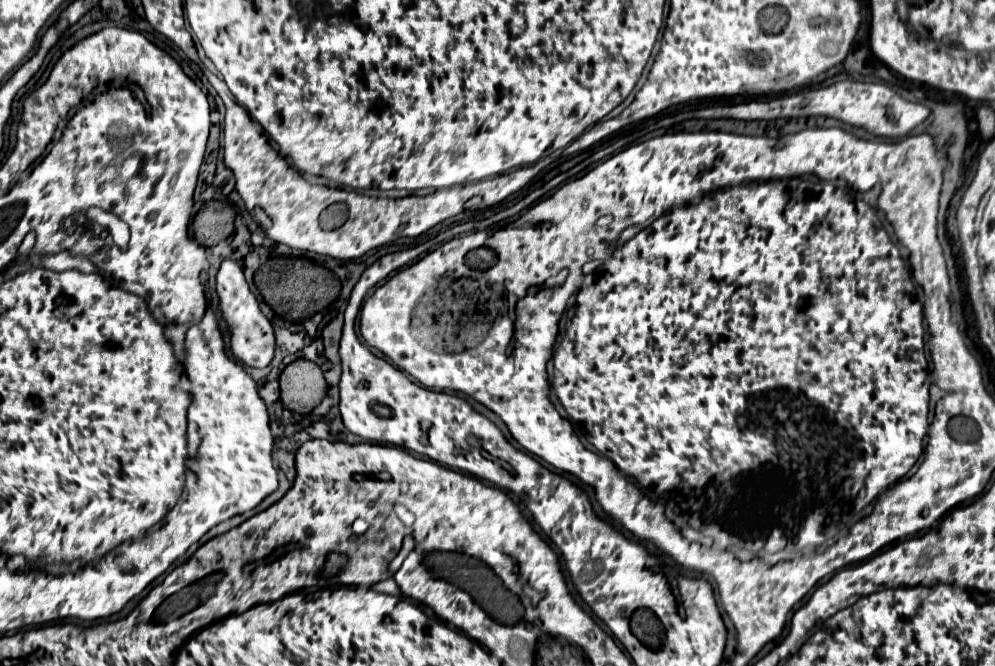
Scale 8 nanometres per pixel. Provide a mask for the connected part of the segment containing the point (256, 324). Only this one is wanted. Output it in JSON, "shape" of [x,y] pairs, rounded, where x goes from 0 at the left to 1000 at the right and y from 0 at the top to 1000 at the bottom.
{"shape":[[[226,390],[220,402],[218,411],[218,441],[220,441],[220,462],[224,468],[224,477],[230,483],[232,489],[232,526],[236,532],[236,538],[240,538],[244,547],[252,550],[252,553],[266,553],[268,547],[272,547],[274,535],[276,535],[276,502],[274,502],[274,489],[268,480],[268,474],[262,468],[258,447],[254,444],[254,438],[250,435],[250,426],[246,420],[244,411],[244,399],[240,393],[234,390]]]}

